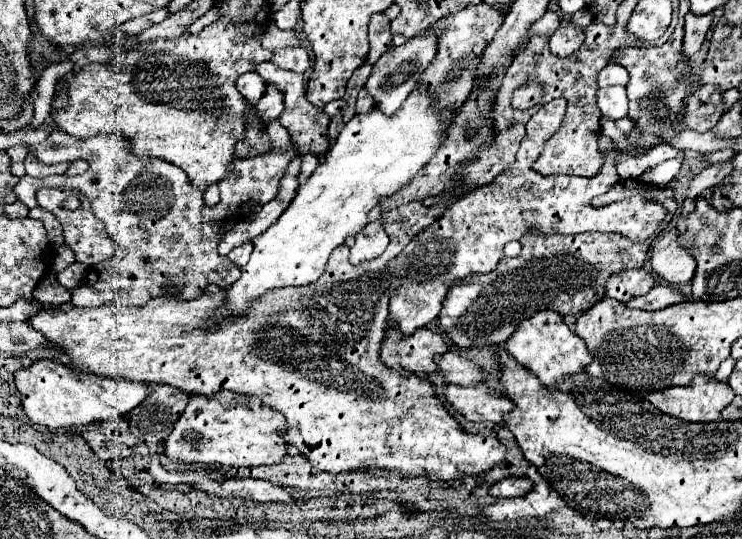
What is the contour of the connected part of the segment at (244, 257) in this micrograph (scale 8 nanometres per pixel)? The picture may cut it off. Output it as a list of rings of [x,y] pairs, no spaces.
[[[252,242],[245,243],[242,246],[233,249],[227,255],[227,257],[229,257],[229,259],[233,261],[236,265],[242,267],[249,261],[252,250],[253,250]]]

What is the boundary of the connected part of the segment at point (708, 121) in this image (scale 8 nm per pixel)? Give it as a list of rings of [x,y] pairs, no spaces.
[[[703,85],[697,89],[689,101],[687,101],[687,113],[677,123],[677,131],[693,129],[699,133],[705,133],[713,129],[713,125],[721,119],[723,115],[723,97],[713,85]]]

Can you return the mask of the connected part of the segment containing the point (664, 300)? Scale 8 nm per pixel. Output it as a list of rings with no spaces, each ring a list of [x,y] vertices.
[[[655,285],[649,295],[641,295],[641,297],[635,297],[635,299],[627,301],[627,307],[657,311],[657,309],[663,309],[663,307],[669,307],[669,305],[675,305],[675,303],[681,303],[681,301],[685,301],[681,291],[677,291],[673,287]]]

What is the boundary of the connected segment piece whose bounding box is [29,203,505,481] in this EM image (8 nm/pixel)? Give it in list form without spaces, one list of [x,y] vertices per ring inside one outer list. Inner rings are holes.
[[[409,203],[409,205],[401,205],[397,209],[385,211],[383,213],[383,221],[385,221],[385,233],[389,235],[391,243],[387,247],[387,251],[367,263],[361,265],[351,265],[349,262],[350,249],[347,245],[339,245],[327,263],[327,271],[313,283],[313,285],[305,285],[305,287],[285,287],[285,289],[277,289],[267,293],[265,297],[261,297],[259,301],[255,301],[251,305],[251,309],[247,313],[243,313],[243,317],[233,317],[233,319],[225,319],[225,321],[211,321],[211,313],[223,303],[223,289],[211,285],[207,287],[199,297],[185,301],[185,299],[175,299],[175,297],[157,297],[151,299],[145,307],[121,307],[117,303],[105,303],[101,307],[75,307],[75,305],[59,305],[59,307],[45,307],[41,309],[37,315],[29,317],[31,327],[35,327],[37,331],[41,331],[45,335],[45,339],[53,345],[57,345],[61,351],[67,353],[67,357],[71,359],[71,367],[89,375],[97,375],[97,377],[115,377],[115,379],[123,379],[123,381],[141,381],[141,383],[157,383],[157,385],[173,385],[185,393],[193,393],[193,395],[215,395],[221,389],[233,391],[237,395],[255,395],[263,401],[263,405],[279,411],[289,425],[289,445],[295,445],[313,467],[339,475],[339,473],[353,473],[353,471],[363,471],[363,469],[383,469],[383,471],[395,471],[399,473],[403,479],[415,479],[415,477],[425,477],[429,481],[453,481],[453,479],[461,479],[465,475],[479,475],[485,473],[497,465],[501,465],[501,461],[505,461],[505,445],[501,441],[497,441],[497,437],[491,435],[479,435],[479,433],[467,433],[463,431],[455,417],[449,415],[449,411],[443,407],[443,403],[437,399],[437,389],[433,383],[429,383],[425,377],[417,377],[413,373],[403,373],[397,369],[389,369],[387,365],[383,365],[383,361],[379,359],[379,347],[381,341],[385,337],[385,323],[387,323],[387,303],[389,303],[389,295],[387,295],[387,261],[393,259],[397,253],[401,253],[405,249],[405,245],[427,225],[431,225],[437,217],[441,217],[441,207],[429,207],[425,211],[425,207],[421,203]]]

